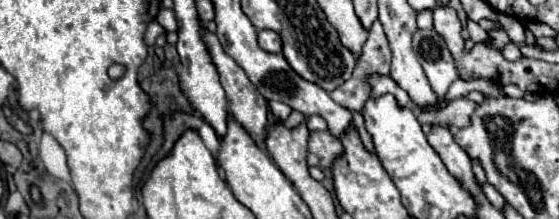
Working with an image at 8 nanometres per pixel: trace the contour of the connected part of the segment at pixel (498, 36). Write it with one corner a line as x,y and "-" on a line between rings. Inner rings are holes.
490,29
490,31
488,31
488,43
490,43
494,49
502,51
502,49
510,43
510,39
508,39
506,31
502,31
502,29

